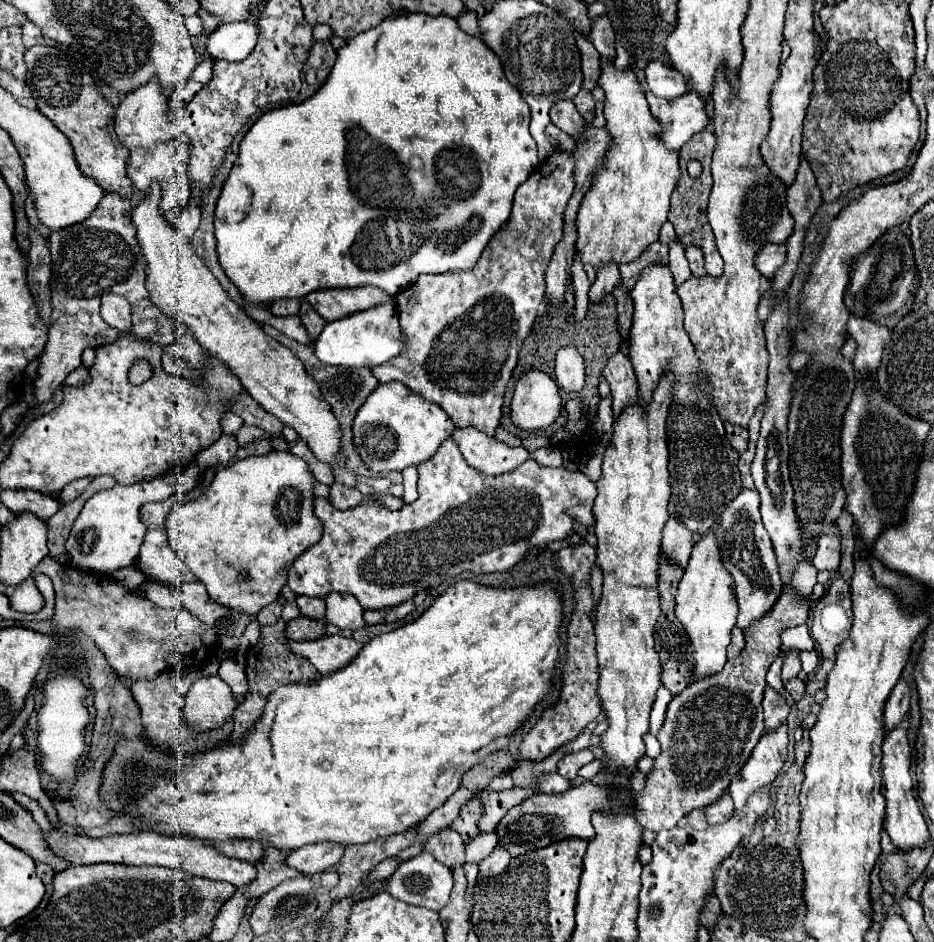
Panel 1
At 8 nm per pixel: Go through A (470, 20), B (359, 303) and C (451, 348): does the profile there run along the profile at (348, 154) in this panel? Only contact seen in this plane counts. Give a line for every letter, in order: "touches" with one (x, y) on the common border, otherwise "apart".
A: touches (465, 31)
B: touches (350, 287)
C: touches (487, 243)

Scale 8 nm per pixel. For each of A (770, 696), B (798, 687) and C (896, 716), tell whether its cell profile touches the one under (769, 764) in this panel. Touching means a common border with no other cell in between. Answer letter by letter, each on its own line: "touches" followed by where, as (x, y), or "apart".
A: touches (774, 728)
B: apart
C: apart

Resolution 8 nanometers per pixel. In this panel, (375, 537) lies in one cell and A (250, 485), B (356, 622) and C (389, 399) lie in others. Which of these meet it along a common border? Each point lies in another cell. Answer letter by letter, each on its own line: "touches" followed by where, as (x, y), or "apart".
A: touches (312, 544)
B: touches (346, 593)
C: touches (435, 451)

